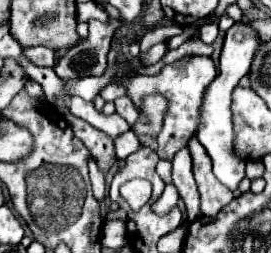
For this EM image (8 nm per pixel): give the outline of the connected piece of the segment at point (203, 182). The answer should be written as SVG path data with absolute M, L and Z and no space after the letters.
M197 138L189 140L189 152L193 158L193 174L201 194L201 214L215 216L223 206L227 206L227 202L231 202L233 194L213 176L211 158Z

